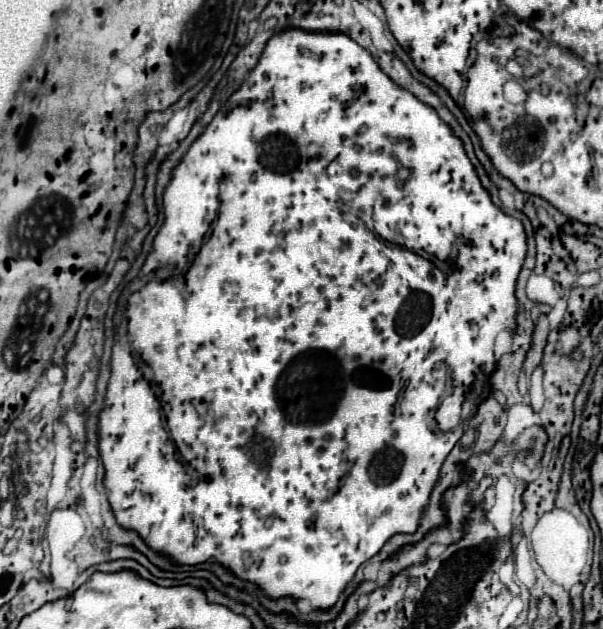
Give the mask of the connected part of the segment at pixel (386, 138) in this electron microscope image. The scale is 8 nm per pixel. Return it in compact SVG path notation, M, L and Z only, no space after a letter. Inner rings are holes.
M295 28L295 32L283 32L283 36L273 36L273 38L271 38L271 40L269 40L269 42L267 42L267 48L265 48L265 50L263 50L263 56L261 56L261 58L259 58L259 64L257 64L257 66L255 66L255 68L253 68L253 70L251 70L251 76L249 76L249 80L245 80L245 82L243 82L243 88L239 88L239 92L235 92L235 96L231 96L231 98L229 98L229 100L227 100L227 104L225 104L225 106L223 106L223 108L221 108L221 110L219 110L219 112L217 112L217 114L215 114L215 118L213 118L213 122L211 122L211 124L209 124L209 126L207 126L207 128L205 128L205 132L203 132L203 134L201 134L201 136L199 136L199 138L197 138L197 140L195 140L195 142L193 142L193 144L191 144L191 148L189 148L189 152L187 152L187 154L185 154L185 156L183 156L183 160L181 160L181 162L179 162L179 166L177 166L177 168L175 168L175 170L173 170L173 180L171 180L171 182L169 182L169 186L167 186L167 190L165 190L165 194L163 194L163 210L165 210L165 224L163 224L163 228L161 228L161 230L159 230L159 234L157 234L157 236L155 236L155 240L153 240L153 246L155 246L155 252L151 252L151 254L149 254L149 256L147 256L147 262L145 262L145 266L143 266L143 268L145 268L145 270L149 270L149 268L151 268L151 272L155 272L155 274L157 274L157 276L155 276L155 278L153 278L153 280L149 280L149 282L147 282L147 284L145 284L145 286L143 286L143 288L141 288L141 290L139 290L139 292L135 292L135 294L133 294L133 296L129 296L129 300L127 300L127 302L129 302L129 304L127 304L127 320L129 320L129 324L127 324L127 328L129 328L129 336L131 336L131 352L133 352L133 354L127 354L127 356L125 356L125 358L119 358L119 356L117 356L117 354L115 354L115 356L113 356L113 362L111 362L111 380L109 380L109 386L107 386L107 400L105 400L105 408L103 408L103 412L101 412L101 416L99 416L99 454L101 454L101 460L103 460L103 464L105 464L105 488L107 488L107 490L109 490L109 502L111 502L111 508L113 508L113 514L115 514L115 516L117 516L117 522L119 522L119 524L121 524L121 526L123 526L123 528L133 528L133 530L137 530L137 532L139 532L139 534L141 534L141 538L143 538L143 540L145 540L145 542L147 542L147 544L149 544L149 546L151 546L151 548L153 548L153 550L155 550L155 552L167 552L167 554L169 554L169 556L171 556L171 558L173 558L173 560L175 560L175 562L179 562L179 564L201 564L201 562L207 562L207 560L209 560L209 558L211 558L211 556L215 556L215 558L217 558L217 560L219 560L219 562L221 562L221 564L223 564L223 566L225 566L225 568L229 568L229 570L231 570L231 572L235 572L235 574L237 574L237 576L239 576L239 578L245 578L245 580L251 580L251 582L255 582L255 584L259 584L259 586L261 586L261 588L263 588L263 592L265 592L265 594L267 594L267 596L271 596L271 598L281 598L281 596L295 596L295 598L309 598L309 600L311 600L311 606L313 606L313 608L323 608L323 610L325 610L325 608L329 608L329 606L333 606L333 604L335 604L335 602L337 602L337 598L339 598L339 594L341 594L341 592L343 592L343 590L345 590L345 586L347 586L347 584L349 584L349 580L351 580L351 578L353 578L353 576L355 576L355 570L357 570L357 568L359 568L359 566L361 566L361 564L363 564L363 562L365 562L365 560L369 560L369 558L371 558L371 556L373 556L373 554L377 554L377 552L379 552L379 550L381 550L381 546L383 546L383 544L385 544L385 542L387 542L387 538L391 538L391 536L393 536L393 534L397 534L397 532L415 532L415 530L417 530L417 524L419 524L419 516L421 516L421 512L423 512L423 508L425 508L425 506L427 506L427 500L429 500L429 494L431 494L431 488L433 488L433 486L435 486L435 480L437 480L437 478L439 478L439 468L441 468L441 464L443 464L443 460L445 460L445 456L447 456L447 452L451 452L451 448L453 448L453 446L455 446L455 440L459 440L459 436L463 436L463 432L461 432L461 430L459 430L459 428L457 428L457 424L459 424L459 420L461 420L461 404L463 404L463 400L465 400L465 392L467 392L467 388L469 388L469 386L471 386L471 384L473 384L473 378L475 378L475 372L479 372L479 368L481 368L481 366L485 366L485 368L487 368L487 366L489 366L489 370L495 370L495 354L493 354L493 340L495 340L495 336L497 336L497 332L501 332L501 330L503 330L503 328L509 328L509 330L511 330L511 328L515 328L515 316L517 316L517 298L515 298L515 280L517 280L517 276L519 276L519 270L521 270L521 266L523 266L523 256L525 256L525 252L527 252L527 242L525 242L525 230L523 230L523 224L521 224L521 222L519 222L519 220L517 220L517 218L511 218L511 216L507 216L507 214L503 214L503 212L501 212L501 210L499 210L499 208L497 208L497 206L495 206L495 204L493 204L493 202L491 202L491 198L489 198L489 196L487 196L487 190L485 190L485 188L483 188L483 186L481 186L481 184L479 184L479 178L477 178L477 174L475 174L475 170L473 170L473 164L471 164L471 162L469 162L469 158L467 158L467 154L465 154L465 150L463 150L463 142L461 142L461 140L459 140L459 138L457 138L457 136L455 136L455 134L453 134L453 132L451 132L451 128L447 128L447 124L443 124L443 120L441 120L441 118L439 118L439 116L437 116L437 112L435 112L435 110L433 110L433 108L431 108L431 106L427 106L427 104L423 104L423 102L419 102L419 100L417 100L417 98L415 98L415 96L413 96L413 94L411 94L411 92L407 92L407 90L403 90L403 88L401 88L401 86L397 86L397 84L395 84L395 82L393 82L393 80L391 80L391 78L389 78L389 76L387 76L387 74L383 74L383 72L381 72L381 68L379 68L379 66L377 66L377 62L375 62L375 60L373 60L373 56L371 56L371 54L369 54L369 52L367 52L367 50L365 50L365 48L361 48L361 46L359 46L359 44L355 44L355 40L351 40L351 38L349 38L349 36L347 36L347 34L317 34L317 32L315 32L315 34L313 34L313 32L299 32L299 30L297 30L297 28ZM355 144L357 144L357 146L361 146L361 152L357 152L357 150L355 150ZM339 190L351 190L351 192L353 192L353 202L351 202L351 208L353 208L353 210L357 210L357 216L359 216L359 218L361 218L361 220L363 220L363 224L365 224L365 226L367 226L367 228L369 228L369 230L371 230L371 232L375 232L375 234L379 234L379 236L381 236L381 238L383 238L383 240L379 240L379 238L377 238L377 236L375 236L375 234L359 234L359 236L357 236L357 234L353 234L353 236L351 236L351 234L349 234L349 236L347 236L347 212L351 212L351 208L349 208L349 204L343 204L343 202L341 202L341 200L339 200L339 196L337 196L337 194L339 194ZM437 190L439 190L439 192L441 192L441 190L443 190L443 196L445 196L445 198L437 198L437 194L435 194L435 198L433 198L433 194L431 194L431 192L437 192ZM455 242L457 242L457 250L459 250L459 256L457 256L457 268L455 268L455 270L453 270L453 274L445 274L445 272L441 272L441 270L439 270L439 268L437 268L437 266L435 266L435 264L433 264L433 262L429 262L429 260L425 260L425 258L421 258L421 256L417 256L417 254L413 254L413 252L411 252L411 250L405 250L405 248L421 248L421 250L425 250L425 252L427 252L427 254L431 254L431 256L435 256L435 258L437 258L437 260L447 260L447 258L449 258L449 256L451 256L451 252L453 252L453 246L455 246ZM317 268L325 268L325 272L327 272L327 280L323 280L323 282L321 282L321 280L315 280L315 282L313 282L313 274L315 274L315 272L317 272ZM449 276L451 276L451 280L456 280L456 281L457 281L457 282L458 282L458 288L456 288L456 296L455 296L455 297L457 297L457 296L458 296L458 299L456 299L456 306L455 306L455 305L454 305L454 304L455 304L455 303L454 303L454 302L452 302L452 301L451 301L451 300L453 300L453 299L450 299L450 300L449 300L449 298L451 298L451 290L449 290L449 288L447 288L447 284L449 284ZM329 280L331 280L331 282L341 282L341 284L339 284L339 286L343 286L343 282L345 282L345 296L343 296L343 292L339 292L339 288L335 288L335 286L333 286L333 284L327 284L327 282L329 282ZM339 308L343 308L343 310L345 310L345 316L339 316ZM139 358L141 358L141 362L145 362L145 364L147 364L147 366L149 366L149 368L151 368L151 370L153 370L153 378L155 378L155 382L157 382L157 384L159 384L159 388L161 388L161 398L159 398L159 400L157 400L157 396L155 396L155 392L153 392L153 388L151 388L151 380L147 380L147 378L145 378L145 374L143 374L143 364L139 364L139 362L137 362L137 360L139 360ZM449 369L451 369L451 380L455 380L455 384L453 384L453 394L451 394L451 396L445 396L445 398L443 398L443 400L441 400L441 396L443 396L443 392L445 392L445 388L447 388L447 385L448 385L448 383L447 383L447 381L448 381L448 382L449 382ZM400 395L401 395L401 406L403 406L403 412L401 412L401 416L399 416L399 418L395 418L395 420L393 420L393 422L391 422L391 416L393 416L393 404L396 404L396 402L397 402L397 401L398 401L398 399L399 399L399 397L400 397ZM153 412L165 412L165 424L167 424L167 428L169 428L169 432L171 432L171 440L175 440L175 446L177 446L177 448L179 448L179 452L181 452L181 456L183 456L183 460L185 460L185 462L187 462L187 464L191 464L191 466L193 466L193 468L195 468L195 470L197 470L197 472L199 472L199 474L201 474L201 476L203 476L203 478L201 478L201 480L199 480L199 482L197 482L197 484L195 484L195 486L183 486L183 484L181 484L181 488L179 488L179 484L177 484L177 486L171 486L171 488L173 488L173 490L171 490L171 492L167 492L167 490L165 490L165 492L163 492L163 490L157 490L157 492L153 492L153 494L151 494L151 492L145 492L145 486L141 486L141 480L143 480L143 476L141 476L141 462L139 462L139 460L127 460L127 440L133 440L133 438L131 438L131 434L129 434L129 430L141 430L141 420L153 420ZM325 422L327 422L327 426L329 426L329 424L331 424L331 426L335 426L335 440L327 440L327 436L323 436L323 432L319 432L319 428L323 428L323 426L325 426ZM381 434L383 434L383 436L385 436L385 444L383 444L383 442L381 442L381 448L379 448L379 452L371 452L371 444L375 444L375 440L379 440L379 436L381 436Z

